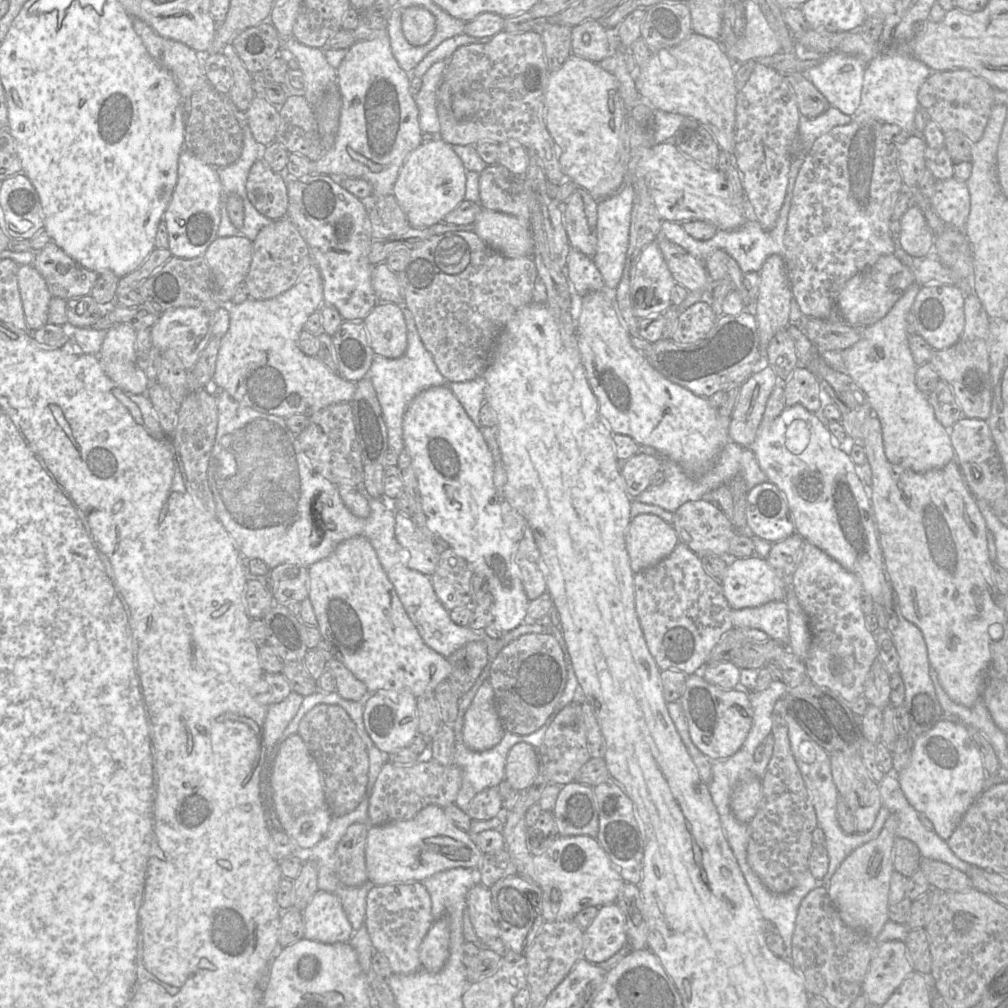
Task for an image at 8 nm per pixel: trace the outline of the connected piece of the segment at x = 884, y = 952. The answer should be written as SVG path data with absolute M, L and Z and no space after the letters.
M890 940L879 943L863 979L861 993L871 1004L883 1005L913 971L903 941Z

